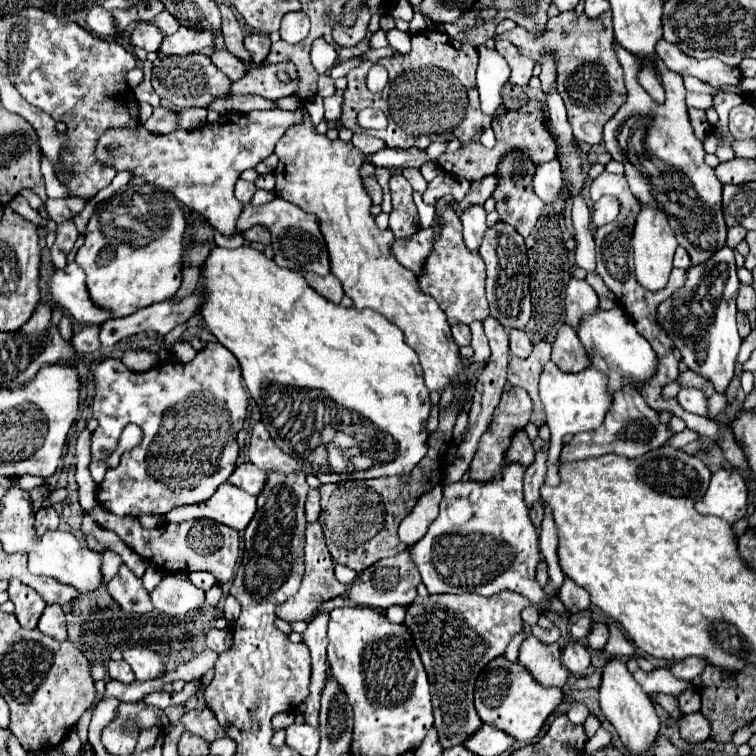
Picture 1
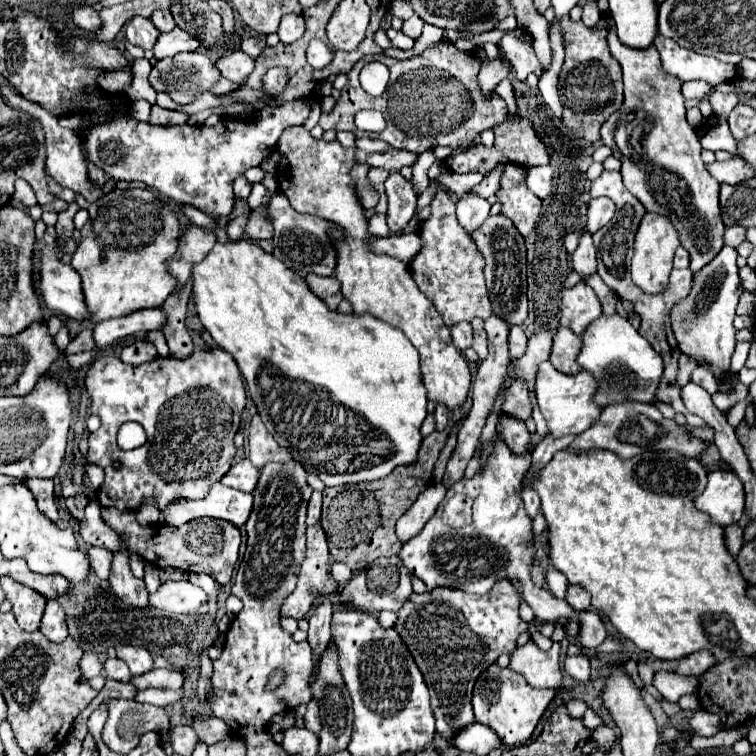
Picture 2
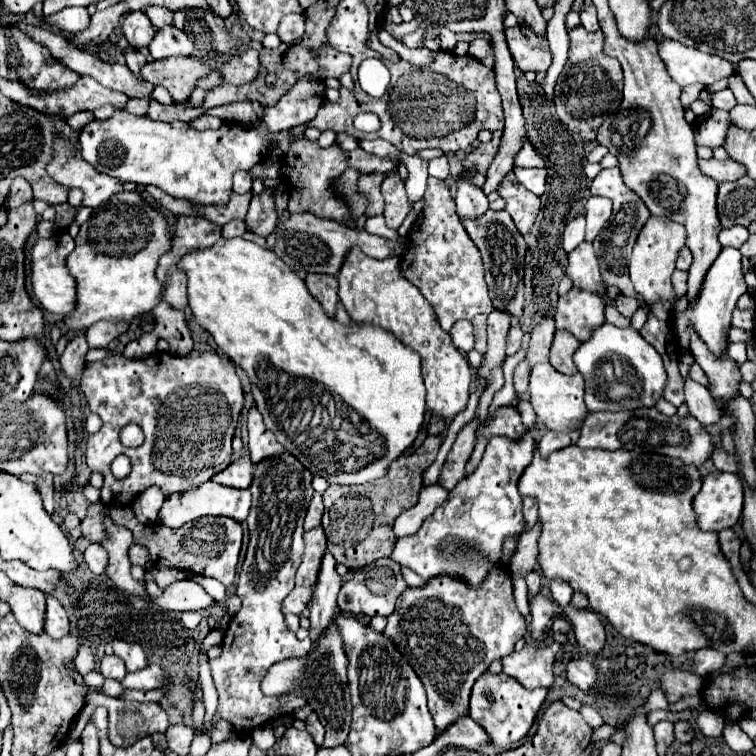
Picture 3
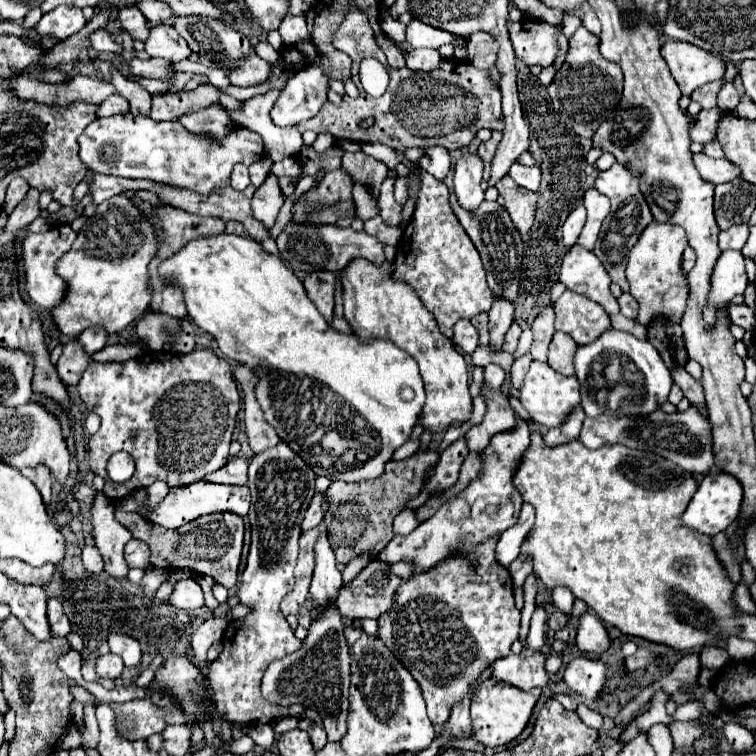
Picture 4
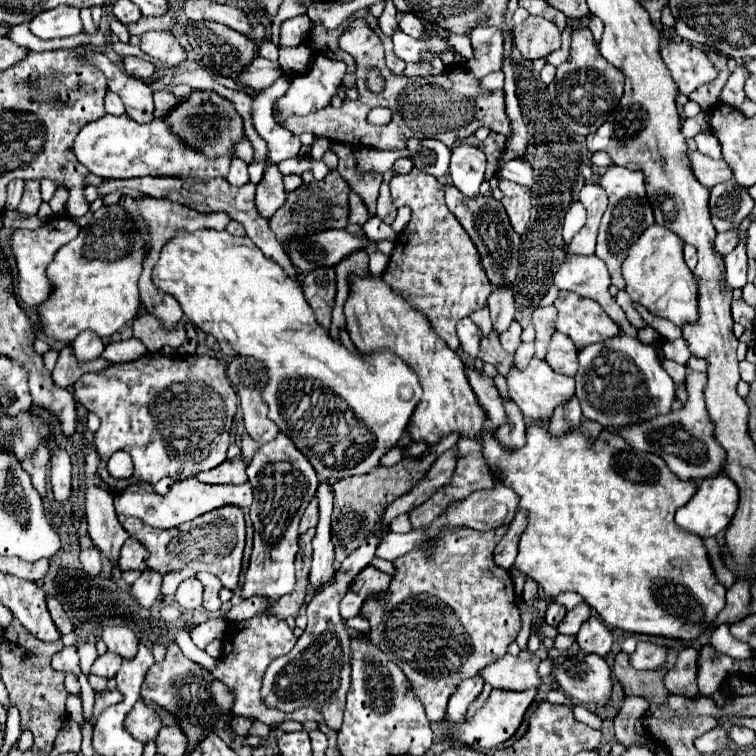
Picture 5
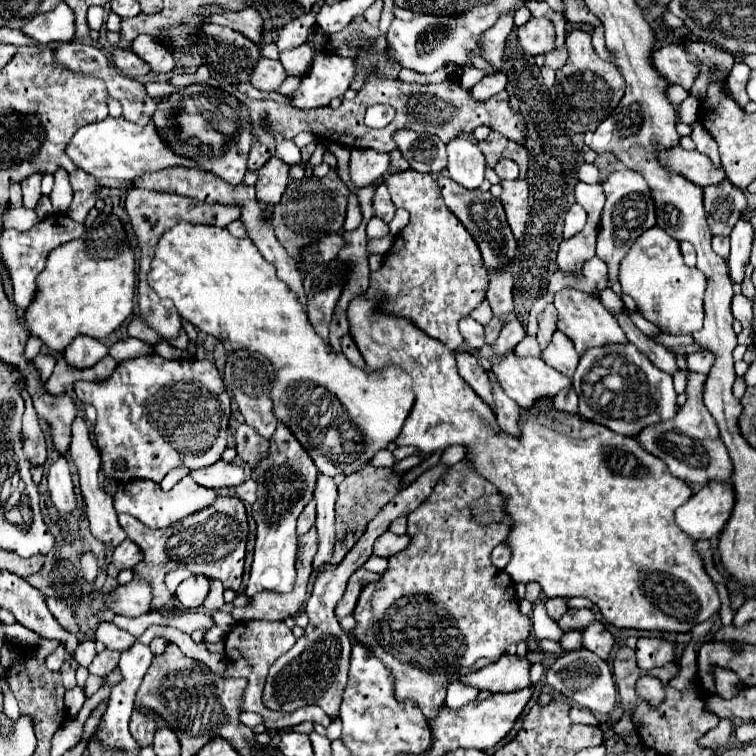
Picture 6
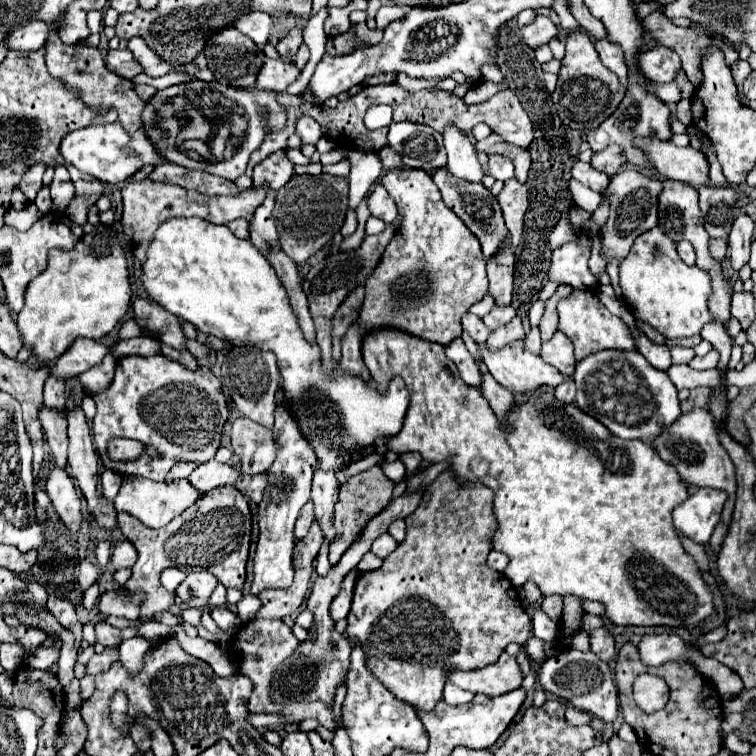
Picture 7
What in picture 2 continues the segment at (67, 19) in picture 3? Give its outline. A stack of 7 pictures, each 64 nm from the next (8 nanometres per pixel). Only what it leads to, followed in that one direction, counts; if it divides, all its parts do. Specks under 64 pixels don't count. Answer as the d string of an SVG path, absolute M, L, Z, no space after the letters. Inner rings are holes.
M78 8L78 10L74 10L70 16L72 16L74 24L76 24L80 30L86 30L86 32L96 32L96 30L102 26L100 12L94 10L94 8Z

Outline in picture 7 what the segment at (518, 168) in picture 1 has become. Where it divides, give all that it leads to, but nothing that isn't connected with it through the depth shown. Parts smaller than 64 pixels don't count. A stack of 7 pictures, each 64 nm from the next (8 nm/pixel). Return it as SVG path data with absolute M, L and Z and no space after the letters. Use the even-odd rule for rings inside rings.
M516 178L506 180L502 192L498 194L498 202L504 212L506 226L510 230L510 244L512 244L512 248L516 248L522 238L524 215L530 203L530 194L528 194L526 184L520 184Z

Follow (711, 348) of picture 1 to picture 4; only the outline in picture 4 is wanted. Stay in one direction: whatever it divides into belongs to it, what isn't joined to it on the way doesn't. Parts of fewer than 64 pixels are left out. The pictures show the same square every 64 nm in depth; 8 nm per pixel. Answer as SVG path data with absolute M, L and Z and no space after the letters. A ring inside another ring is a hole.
M724 250L718 258L708 292L708 302L702 308L704 328L712 330L718 322L718 310L726 310L732 304L732 298L744 294L748 286L748 276L744 270L744 256L740 250Z

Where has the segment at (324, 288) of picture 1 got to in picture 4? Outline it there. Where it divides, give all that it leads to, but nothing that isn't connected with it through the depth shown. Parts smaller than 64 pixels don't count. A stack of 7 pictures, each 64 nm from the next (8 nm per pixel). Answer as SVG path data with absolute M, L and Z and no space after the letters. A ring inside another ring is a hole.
M312 272L304 278L304 288L320 314L332 322L334 318L334 290L336 290L336 274L332 272Z

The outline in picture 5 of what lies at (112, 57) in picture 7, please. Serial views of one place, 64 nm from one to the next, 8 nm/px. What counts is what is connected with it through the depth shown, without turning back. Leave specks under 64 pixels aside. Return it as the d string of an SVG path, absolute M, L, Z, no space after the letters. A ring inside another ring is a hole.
M126 56L124 58L124 70L126 70L126 74L130 74L134 78L146 80L146 78L150 78L158 70L158 66L148 62L148 60L136 58L136 56Z

